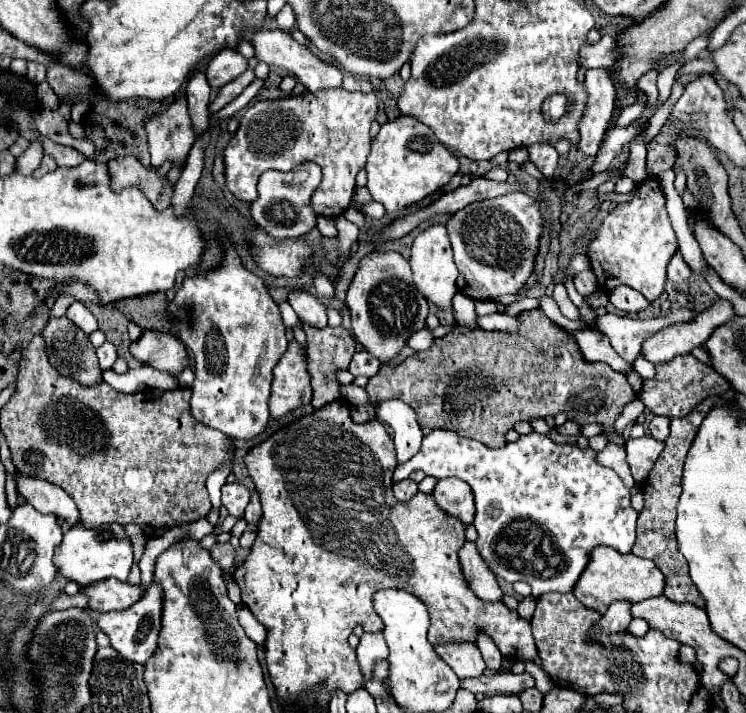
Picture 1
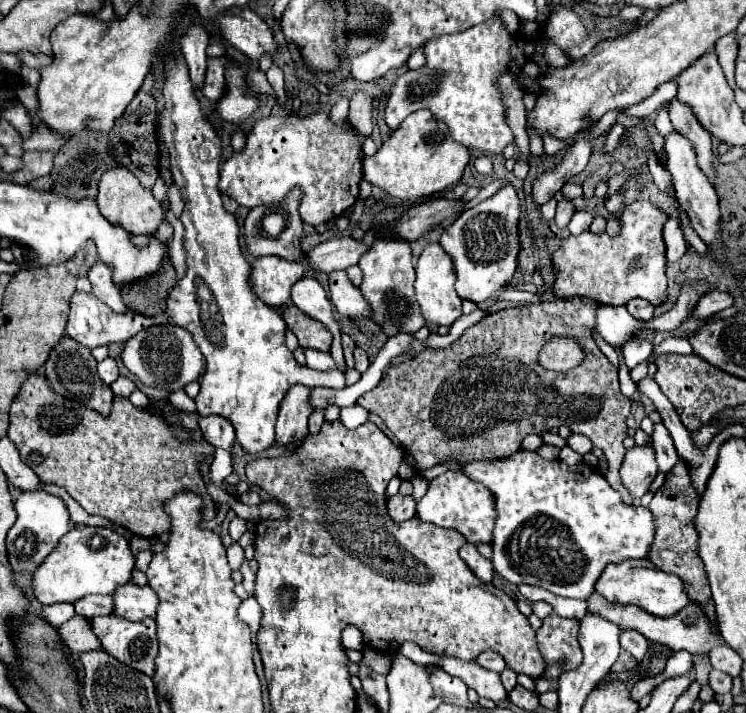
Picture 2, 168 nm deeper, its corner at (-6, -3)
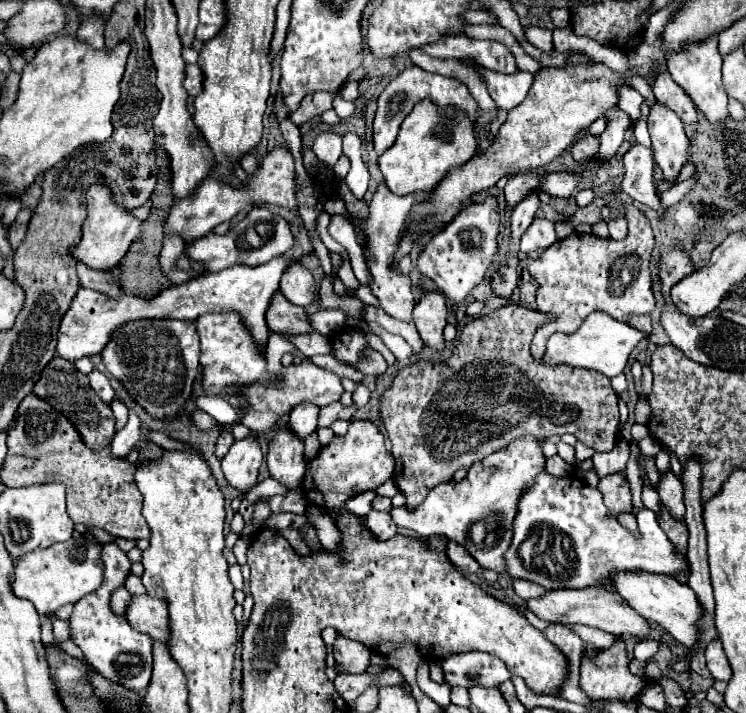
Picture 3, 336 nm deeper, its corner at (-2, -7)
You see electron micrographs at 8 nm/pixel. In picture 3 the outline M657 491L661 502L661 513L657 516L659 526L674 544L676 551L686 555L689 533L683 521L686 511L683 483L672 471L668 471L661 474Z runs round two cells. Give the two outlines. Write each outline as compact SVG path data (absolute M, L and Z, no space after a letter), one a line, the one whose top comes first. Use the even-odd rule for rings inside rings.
M672 471L661 474L659 485L657 485L659 500L672 518L684 520L686 507L683 496L683 483L673 474Z
M661 505L661 513L657 516L657 521L670 542L674 544L676 551L686 555L689 533L684 521L672 518L670 512L663 505Z

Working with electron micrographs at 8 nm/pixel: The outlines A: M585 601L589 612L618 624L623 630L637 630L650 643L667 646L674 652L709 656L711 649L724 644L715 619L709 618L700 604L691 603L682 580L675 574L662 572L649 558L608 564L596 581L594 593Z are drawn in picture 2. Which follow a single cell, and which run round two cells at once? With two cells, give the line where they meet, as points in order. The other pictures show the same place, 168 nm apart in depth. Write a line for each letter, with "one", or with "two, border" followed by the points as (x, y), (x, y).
A: two, border (594, 591), (609, 602), (631, 603), (661, 616), (673, 615), (687, 603), (691, 603)

